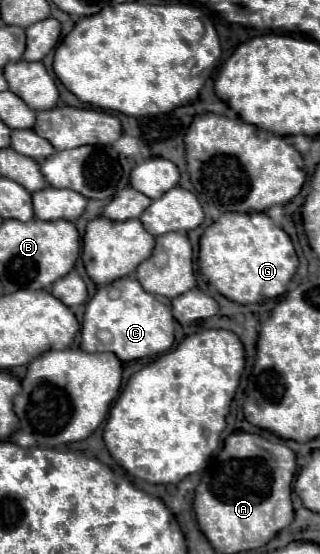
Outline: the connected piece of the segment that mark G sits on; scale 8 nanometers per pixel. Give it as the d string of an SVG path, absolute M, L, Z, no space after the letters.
M226 212L202 234L198 266L228 300L250 304L282 296L298 268L298 256L290 236L264 212Z

